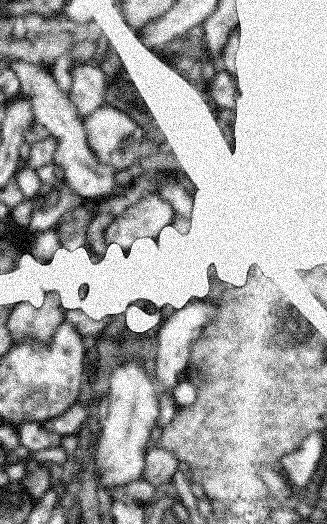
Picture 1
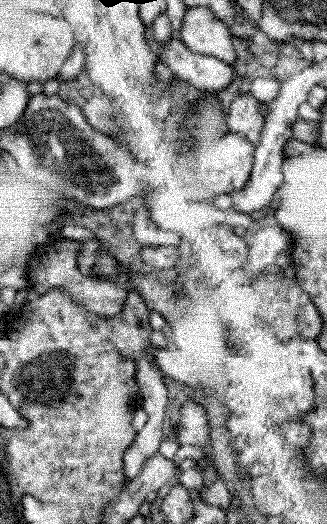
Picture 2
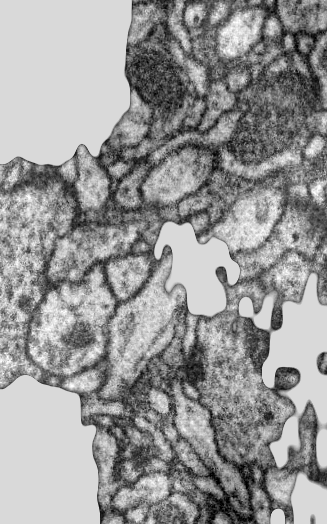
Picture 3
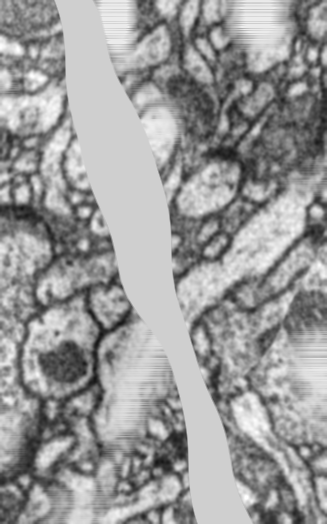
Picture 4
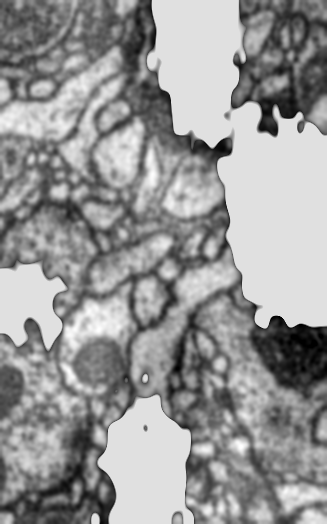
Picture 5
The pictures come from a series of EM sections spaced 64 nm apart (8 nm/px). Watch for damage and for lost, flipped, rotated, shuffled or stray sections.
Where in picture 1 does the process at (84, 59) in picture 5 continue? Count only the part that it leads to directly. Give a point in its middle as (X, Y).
(150, 1)

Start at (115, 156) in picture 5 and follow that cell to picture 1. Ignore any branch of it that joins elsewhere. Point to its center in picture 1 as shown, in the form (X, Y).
(115, 138)

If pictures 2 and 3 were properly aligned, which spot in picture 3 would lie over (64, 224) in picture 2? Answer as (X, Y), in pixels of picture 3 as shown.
(286, 185)

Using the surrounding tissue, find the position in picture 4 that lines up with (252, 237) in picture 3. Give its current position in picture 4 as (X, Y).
(268, 258)

